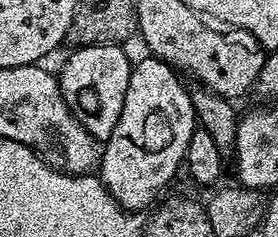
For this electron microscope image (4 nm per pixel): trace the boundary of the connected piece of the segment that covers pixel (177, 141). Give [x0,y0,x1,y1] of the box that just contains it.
[98,55,198,211]

